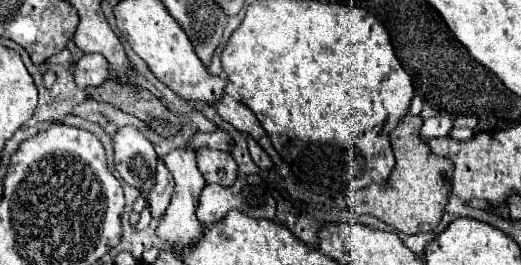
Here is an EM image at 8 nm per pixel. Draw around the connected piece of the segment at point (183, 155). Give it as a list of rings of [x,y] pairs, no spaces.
[[[177,147],[173,149],[169,155],[165,155],[165,165],[171,169],[173,179],[175,179],[175,193],[171,199],[171,205],[165,213],[163,223],[157,227],[157,235],[167,243],[193,243],[193,239],[197,239],[203,231],[203,225],[197,221],[195,217],[195,207],[197,207],[197,197],[201,193],[201,189],[205,187],[205,179],[199,173],[197,165],[195,165],[195,151],[187,149],[187,147]]]

